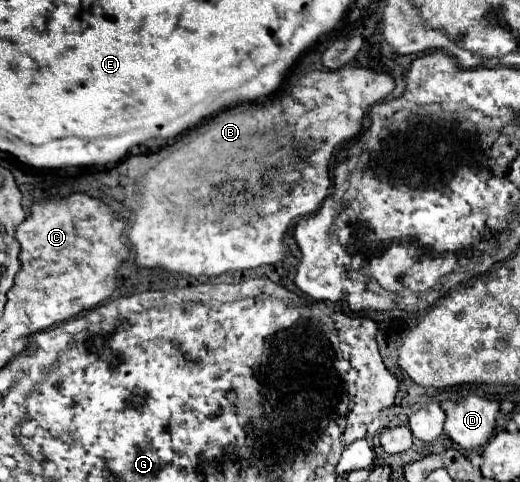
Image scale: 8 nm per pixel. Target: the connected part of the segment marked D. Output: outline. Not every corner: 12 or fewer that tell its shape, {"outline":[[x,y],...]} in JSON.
{"outline":[[476,393],[442,401],[446,433],[464,449],[484,445],[498,401]]}

